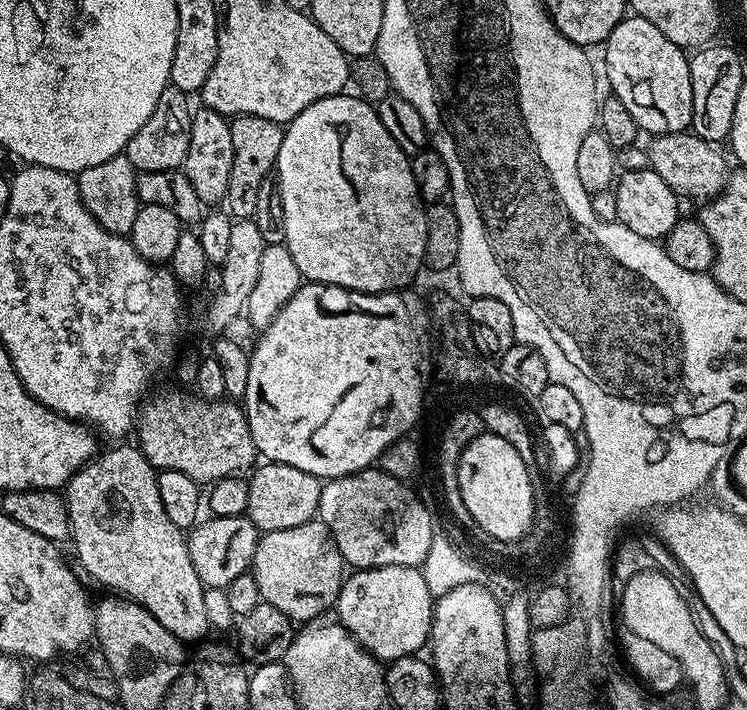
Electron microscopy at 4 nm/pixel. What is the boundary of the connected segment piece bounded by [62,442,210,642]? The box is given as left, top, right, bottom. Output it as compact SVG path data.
M120 442L117 448L109 452L101 451L99 455L83 464L75 472L62 495L68 507L68 517L72 534L70 544L76 547L76 556L80 559L79 567L89 572L100 584L105 584L108 590L119 594L126 600L140 604L174 638L185 642L200 642L209 635L210 627L203 609L203 592L205 586L194 570L194 562L188 553L188 538L185 529L174 526L162 507L162 497L158 495L158 470L141 454L139 447L132 448L128 442Z

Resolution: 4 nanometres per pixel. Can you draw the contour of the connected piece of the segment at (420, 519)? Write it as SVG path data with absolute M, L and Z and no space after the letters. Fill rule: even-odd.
M379 470L355 472L321 483L318 519L330 530L345 565L356 570L378 566L421 567L434 535L432 516L427 506L408 487L405 481L395 480Z

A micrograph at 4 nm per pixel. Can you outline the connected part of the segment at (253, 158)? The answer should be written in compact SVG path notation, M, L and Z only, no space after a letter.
M238 116L231 121L230 138L234 138L234 162L230 166L230 182L226 197L226 208L236 220L251 220L258 210L258 190L266 178L273 175L278 158L278 150L282 150L282 138L285 125L274 122L270 118L257 116Z

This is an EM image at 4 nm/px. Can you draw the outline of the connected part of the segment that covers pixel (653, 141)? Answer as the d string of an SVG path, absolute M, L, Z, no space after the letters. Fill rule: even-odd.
M691 131L671 132L661 136L652 136L646 144L648 167L674 190L677 197L707 202L715 198L724 189L724 181L730 175L730 167L717 145L693 136Z

